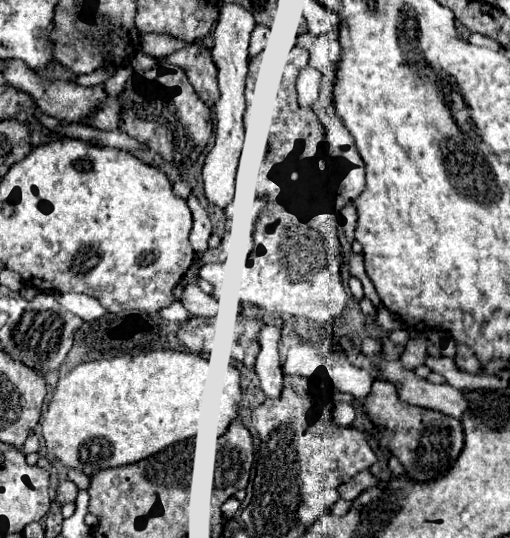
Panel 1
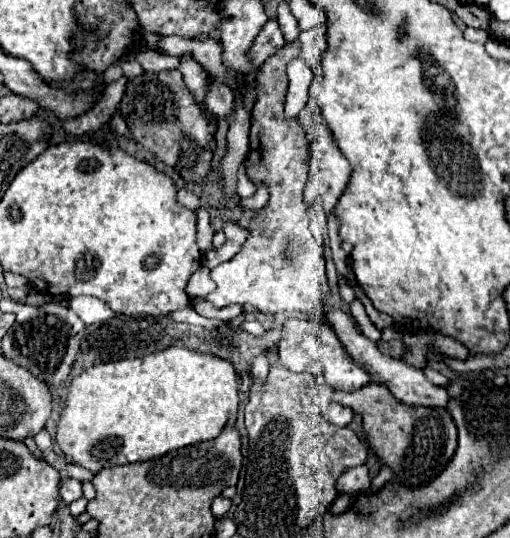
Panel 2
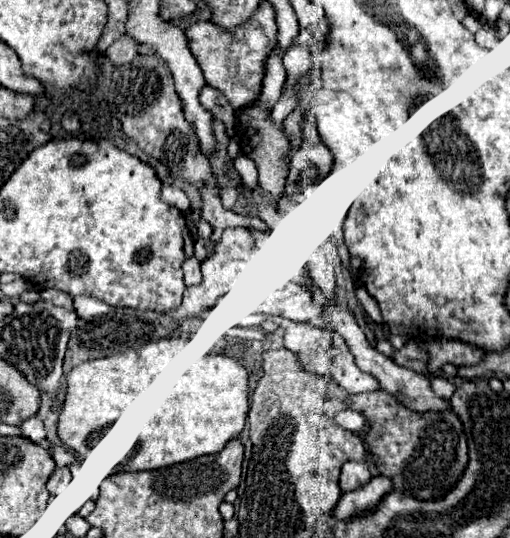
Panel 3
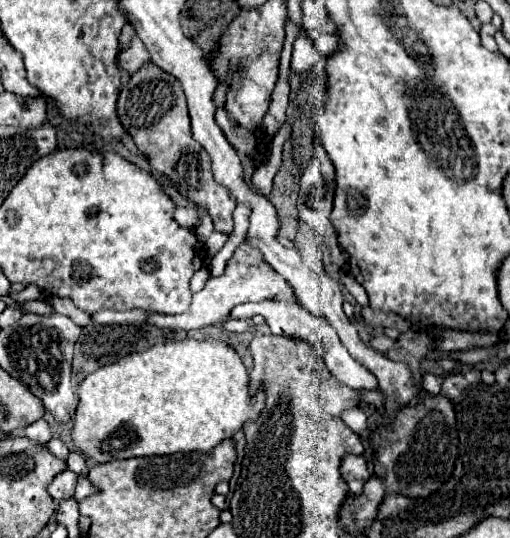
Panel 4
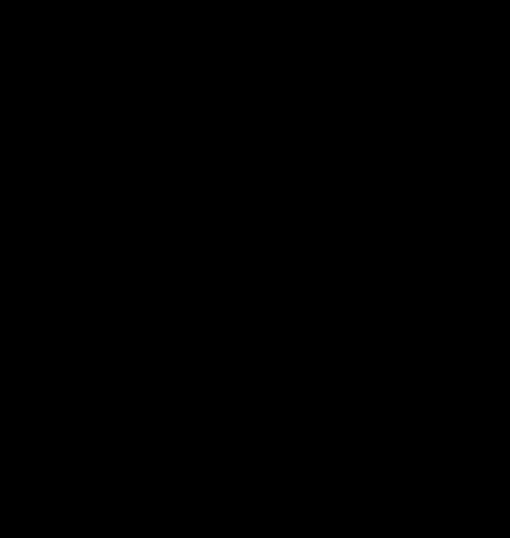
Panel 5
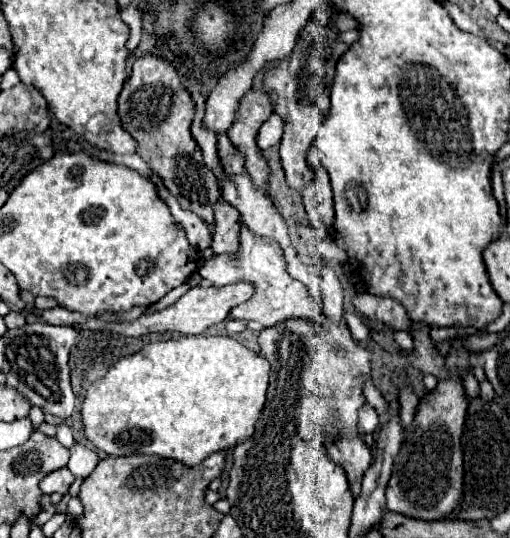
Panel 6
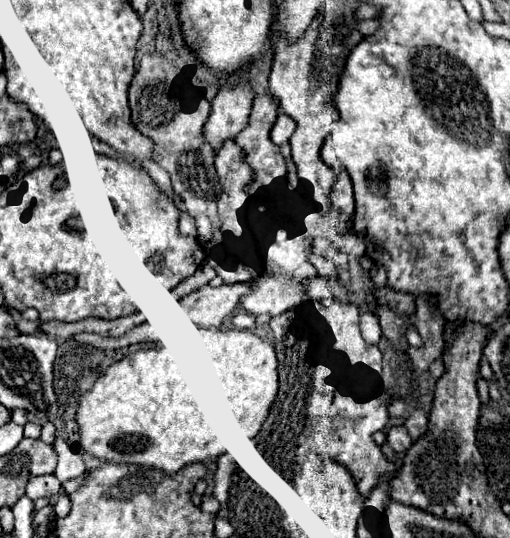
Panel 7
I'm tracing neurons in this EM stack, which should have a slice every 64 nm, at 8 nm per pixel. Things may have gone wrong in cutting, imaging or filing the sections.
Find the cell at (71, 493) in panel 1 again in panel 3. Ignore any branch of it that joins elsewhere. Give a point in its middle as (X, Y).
(58, 484)

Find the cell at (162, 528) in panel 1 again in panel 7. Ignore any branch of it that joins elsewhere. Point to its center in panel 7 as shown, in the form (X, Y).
(126, 513)

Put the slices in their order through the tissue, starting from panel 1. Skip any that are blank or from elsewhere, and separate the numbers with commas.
1, 2, 3, 4, 6, 7

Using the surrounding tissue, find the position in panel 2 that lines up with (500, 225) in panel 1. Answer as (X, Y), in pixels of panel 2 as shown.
(488, 223)

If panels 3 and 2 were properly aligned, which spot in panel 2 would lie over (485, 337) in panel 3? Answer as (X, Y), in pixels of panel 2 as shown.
(479, 331)

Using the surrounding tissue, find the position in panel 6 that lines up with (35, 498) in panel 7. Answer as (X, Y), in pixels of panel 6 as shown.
(48, 491)

